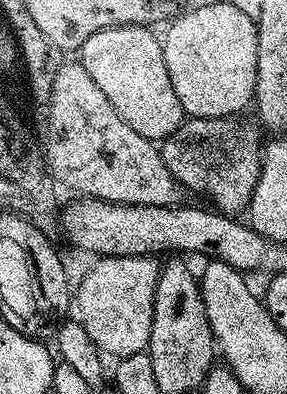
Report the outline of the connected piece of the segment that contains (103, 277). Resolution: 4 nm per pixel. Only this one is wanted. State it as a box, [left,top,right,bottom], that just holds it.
[74,256,161,359]

